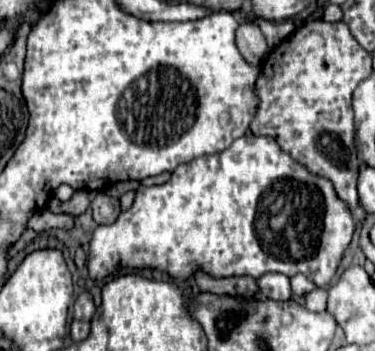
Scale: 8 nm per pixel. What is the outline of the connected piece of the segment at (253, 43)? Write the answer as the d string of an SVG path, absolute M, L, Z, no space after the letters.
M245 22L237 28L235 44L237 44L241 56L253 66L257 66L267 52L267 40L265 40L263 32L259 30L257 24L251 24L251 22Z

